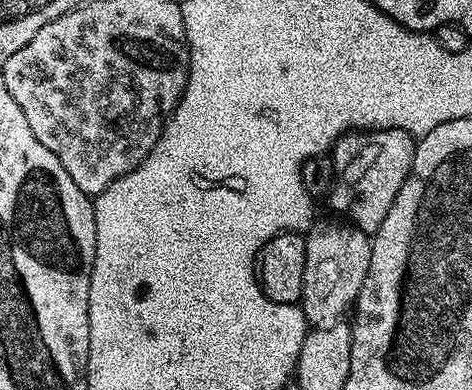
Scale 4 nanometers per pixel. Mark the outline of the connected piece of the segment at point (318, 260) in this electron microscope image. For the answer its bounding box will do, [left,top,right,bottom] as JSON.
[300,220,373,330]

